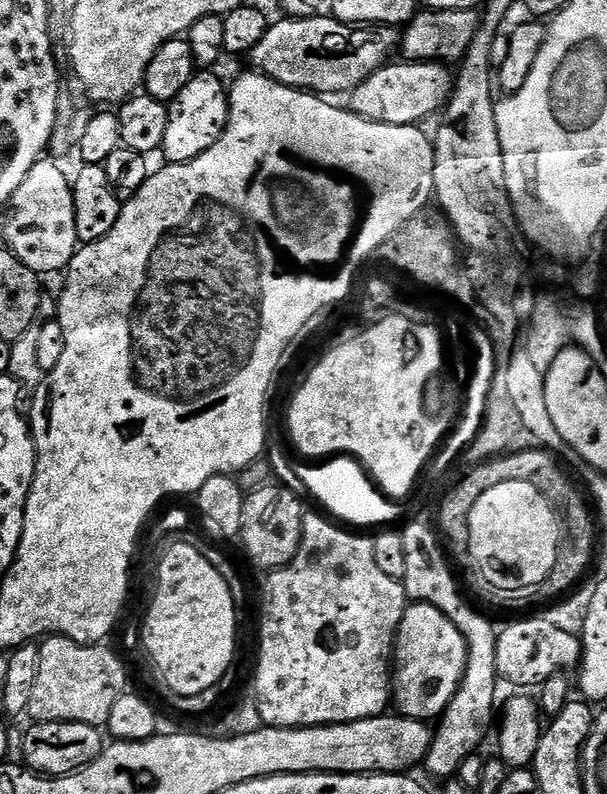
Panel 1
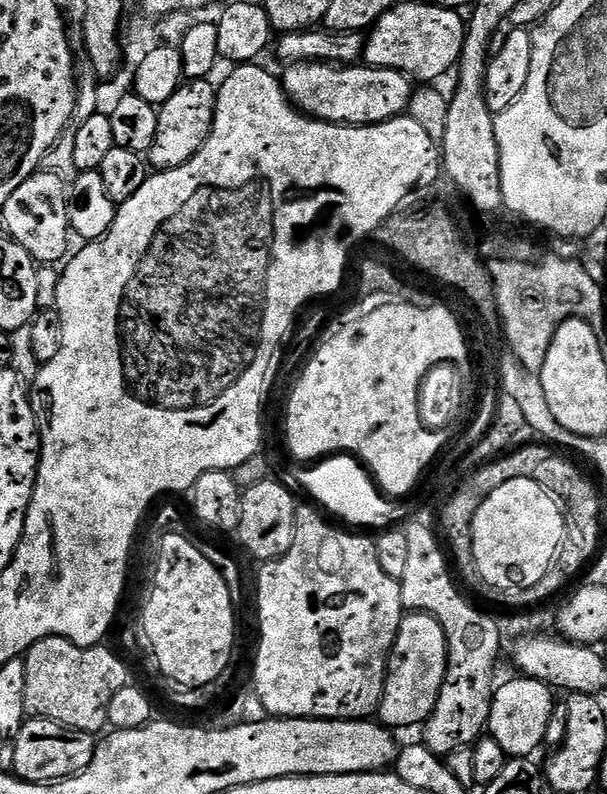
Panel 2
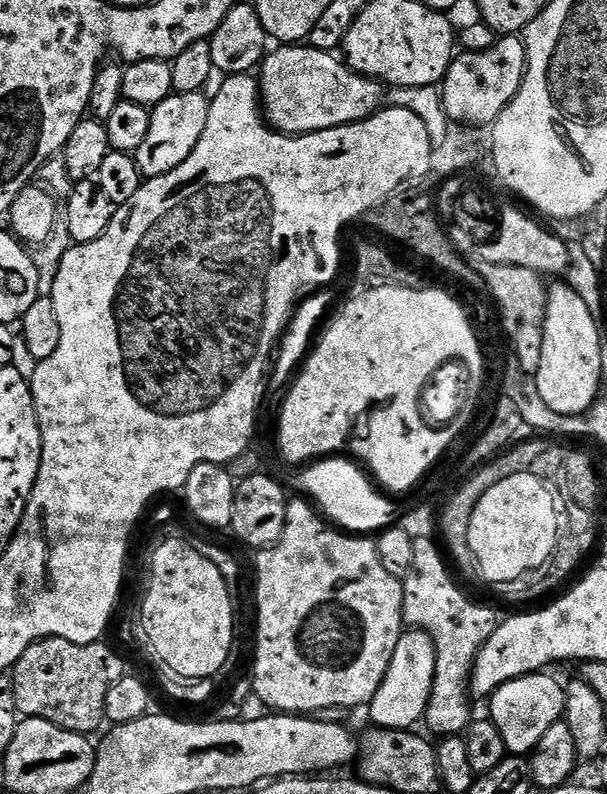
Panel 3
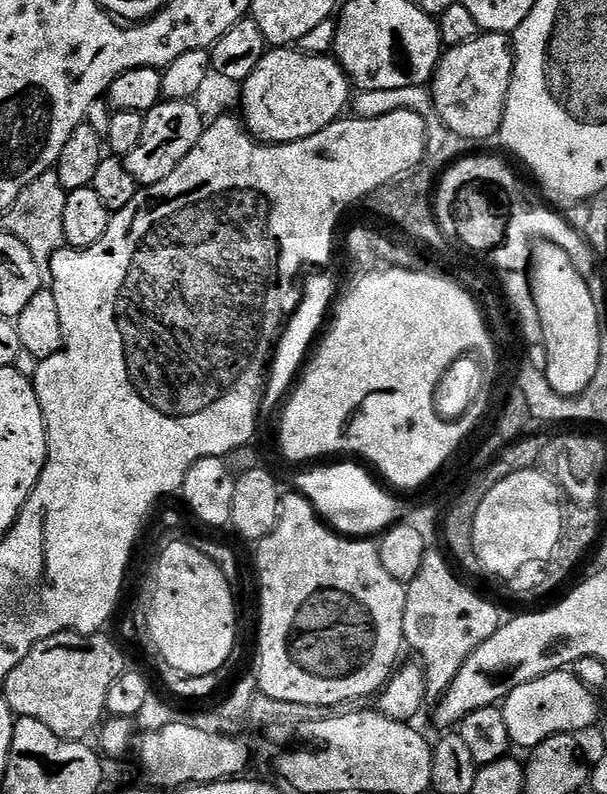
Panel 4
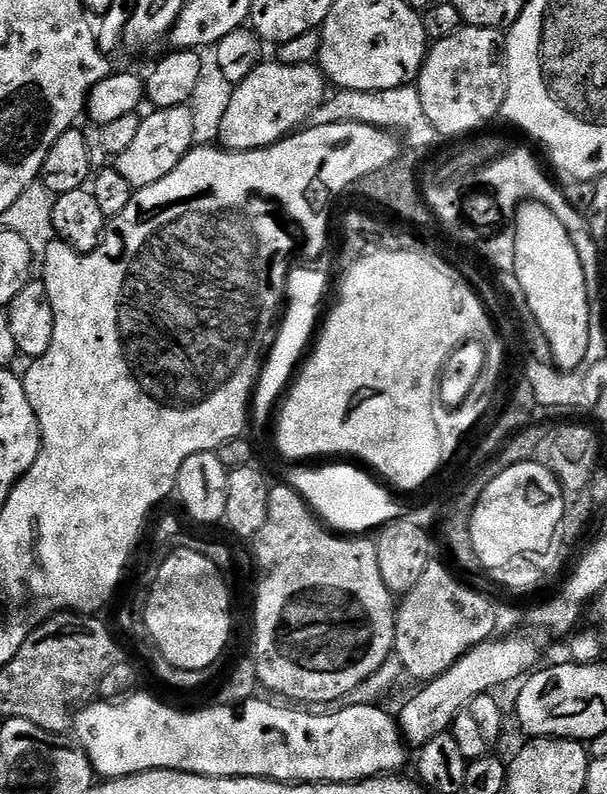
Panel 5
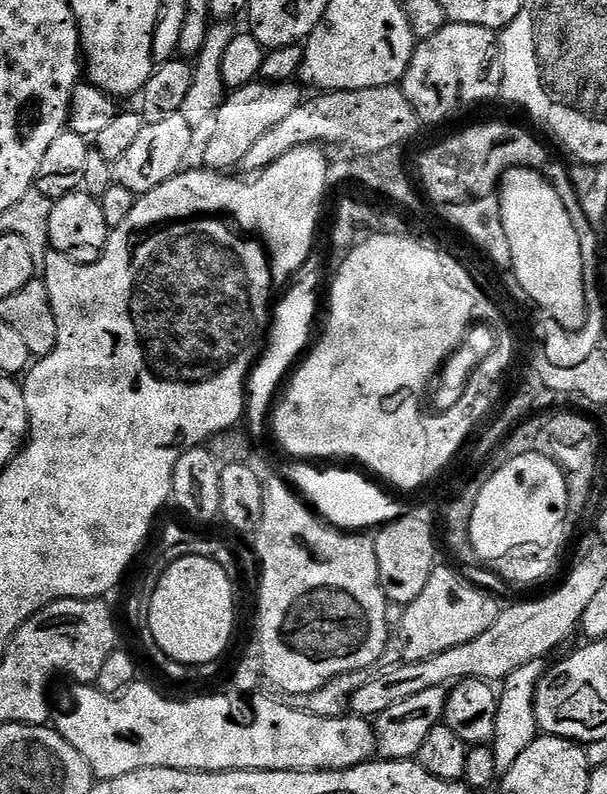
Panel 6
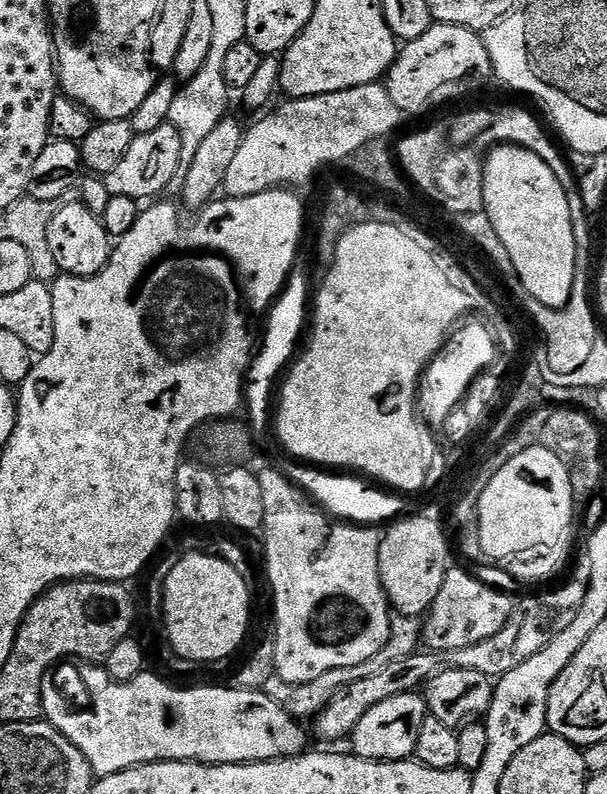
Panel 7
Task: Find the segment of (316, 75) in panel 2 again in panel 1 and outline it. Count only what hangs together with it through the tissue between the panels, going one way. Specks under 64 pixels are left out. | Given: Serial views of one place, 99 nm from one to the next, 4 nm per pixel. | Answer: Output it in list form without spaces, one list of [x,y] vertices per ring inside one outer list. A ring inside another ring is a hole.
[[[389,62],[378,69],[366,82],[350,93],[351,111],[376,124],[416,126],[427,116],[437,115],[452,96],[454,76],[440,62]]]

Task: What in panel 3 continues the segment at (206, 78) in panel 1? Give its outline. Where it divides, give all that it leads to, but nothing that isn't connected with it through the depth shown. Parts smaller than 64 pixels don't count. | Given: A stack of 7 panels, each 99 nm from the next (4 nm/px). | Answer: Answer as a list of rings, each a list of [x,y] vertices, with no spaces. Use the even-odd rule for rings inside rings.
[[[178,92],[151,109],[150,130],[134,154],[141,177],[170,174],[170,170],[182,166],[182,162],[194,154],[194,146],[198,146],[206,130],[209,103],[209,97],[204,92]]]

